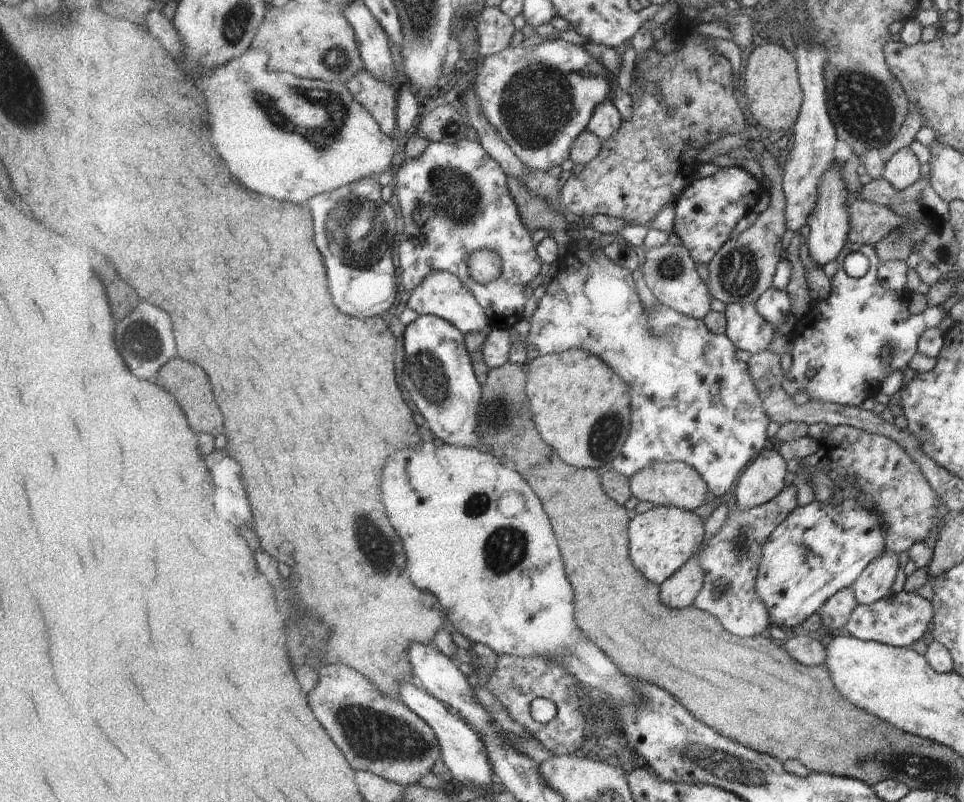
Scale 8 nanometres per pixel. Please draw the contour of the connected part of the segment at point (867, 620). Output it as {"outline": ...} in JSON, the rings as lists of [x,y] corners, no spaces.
{"outline":[[[889,593],[884,599],[870,605],[859,605],[853,611],[846,630],[864,641],[875,641],[894,647],[906,647],[919,638],[928,637],[927,624],[933,611],[930,602],[915,593]]]}

